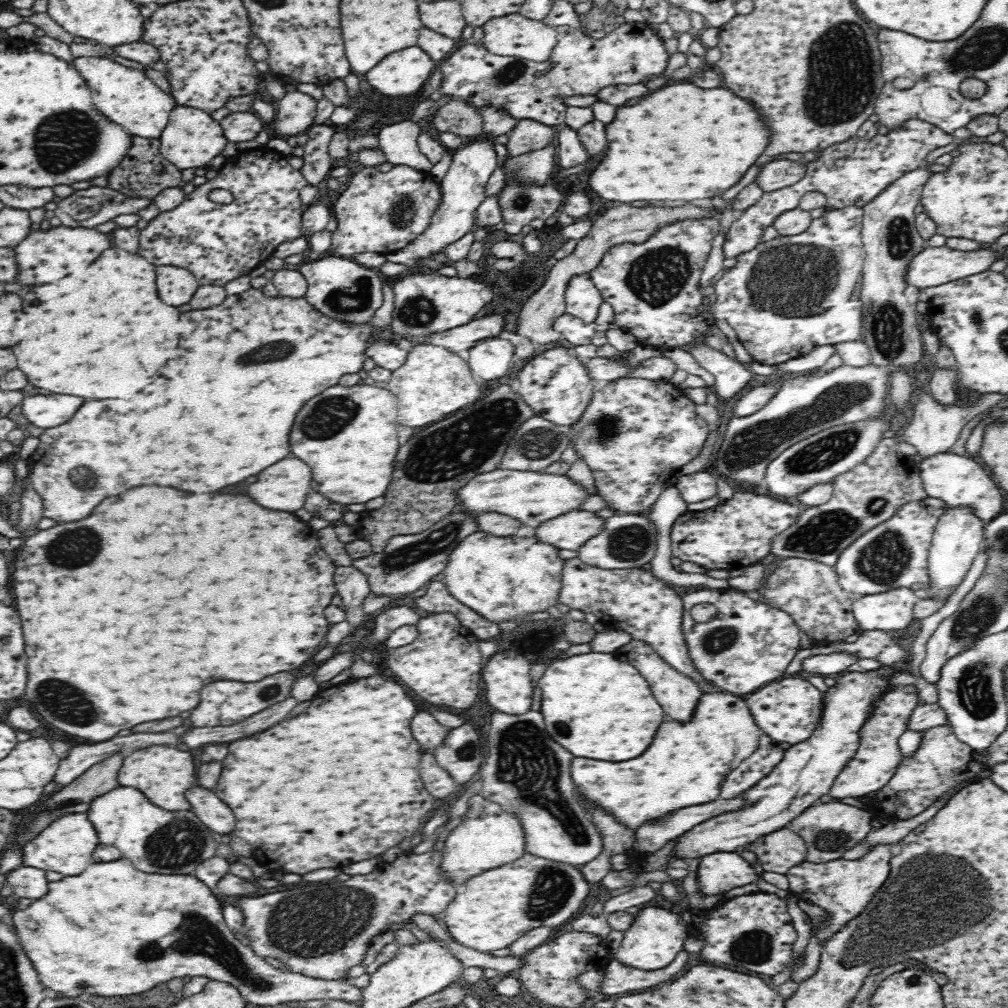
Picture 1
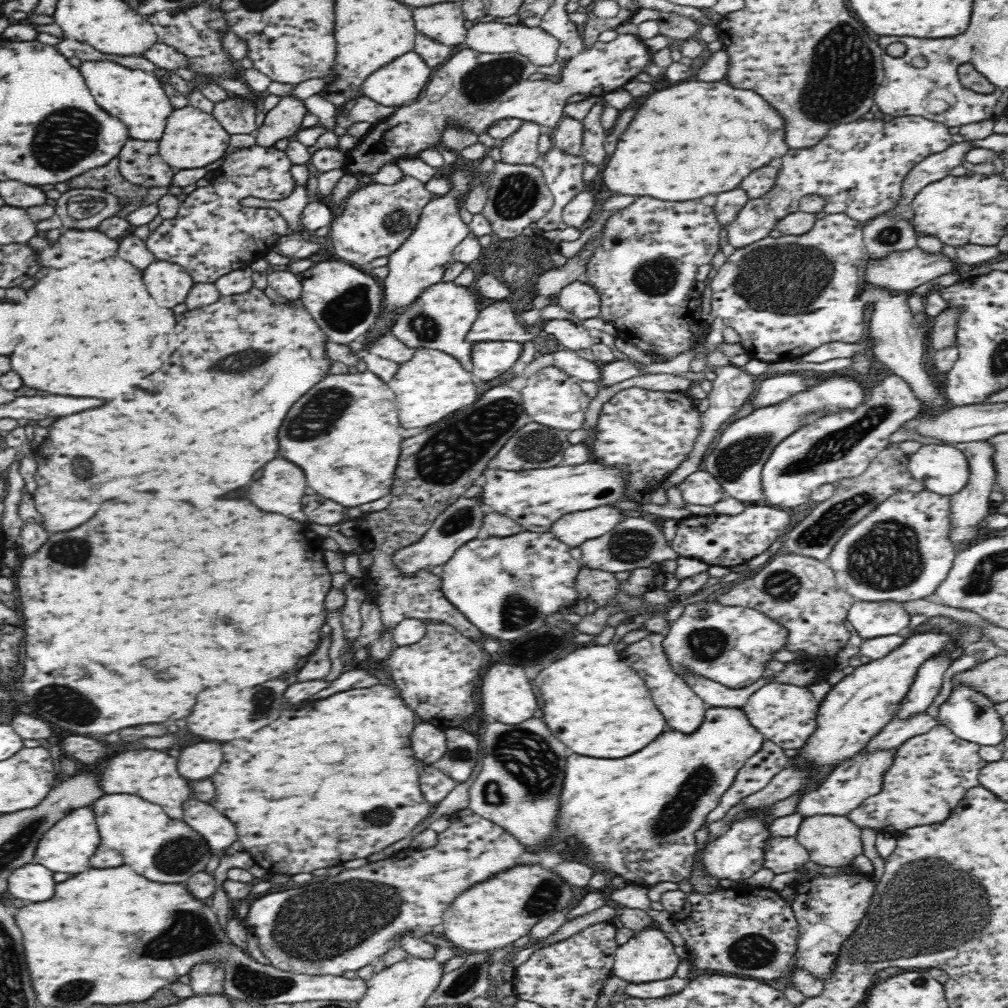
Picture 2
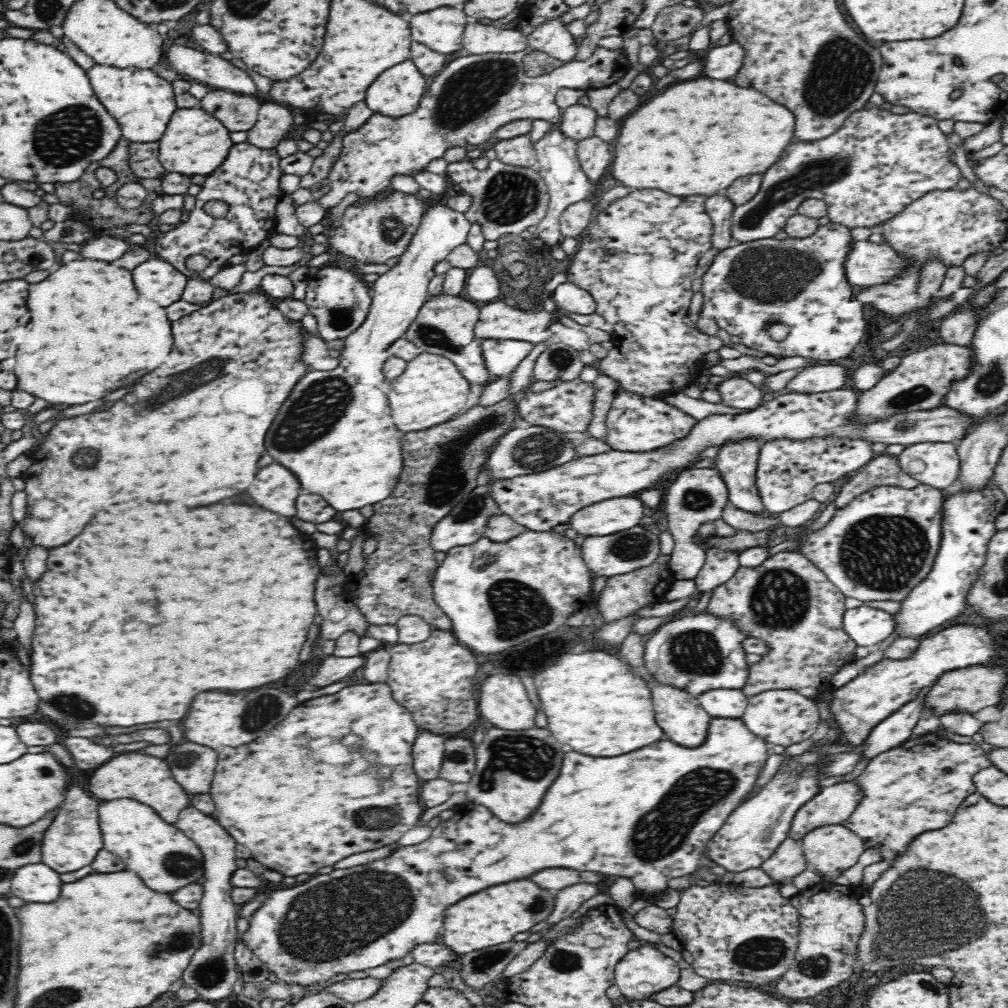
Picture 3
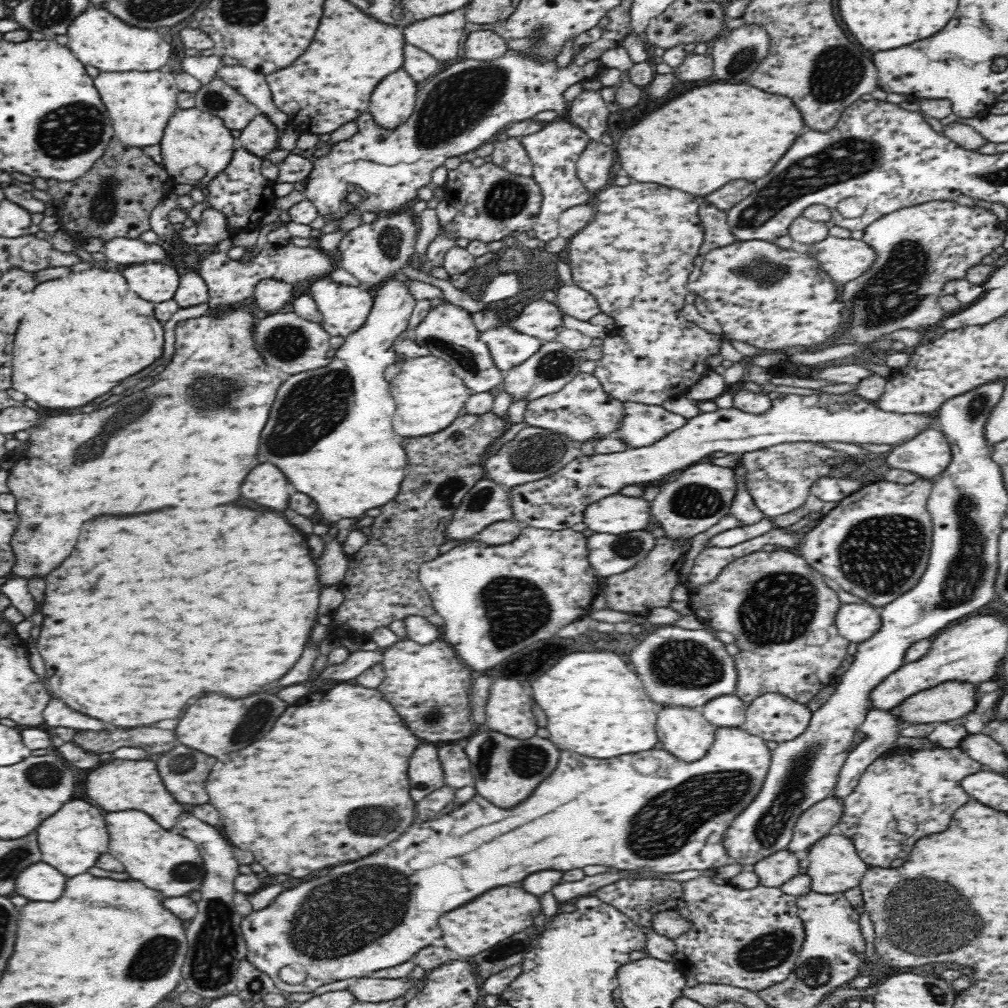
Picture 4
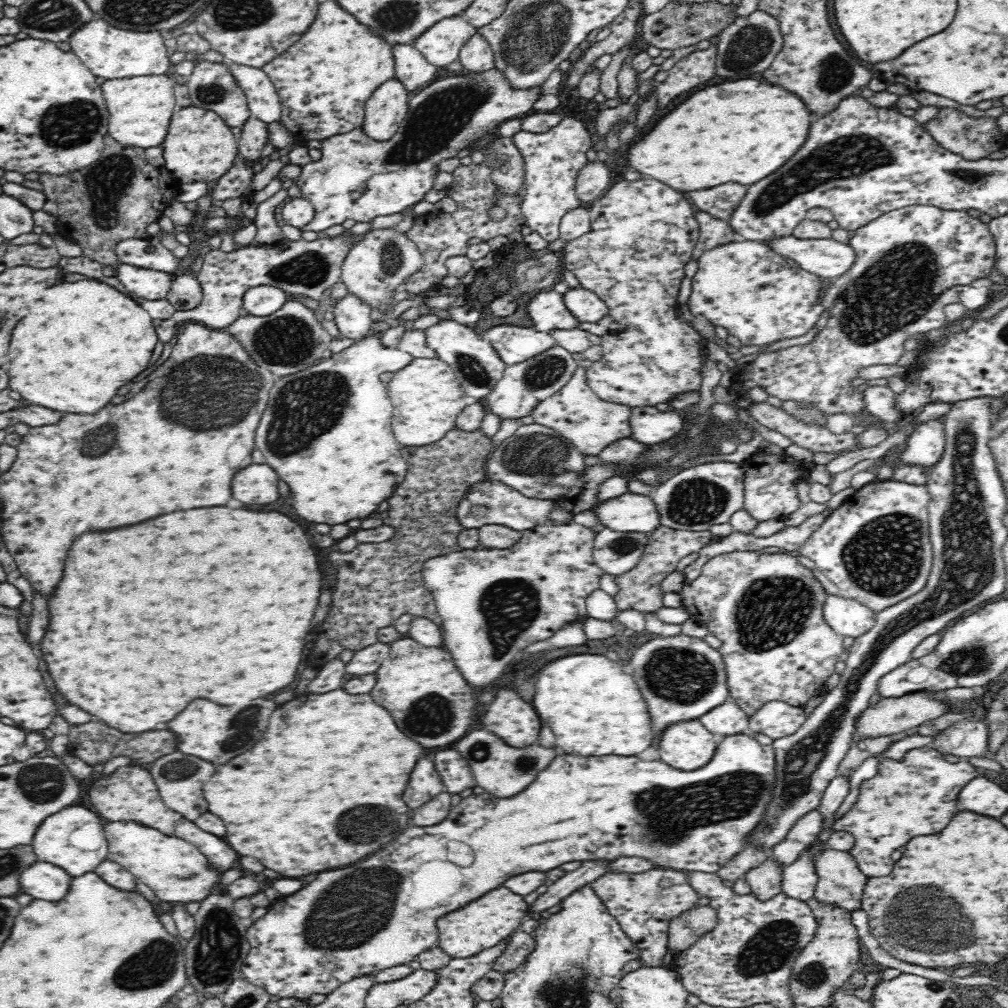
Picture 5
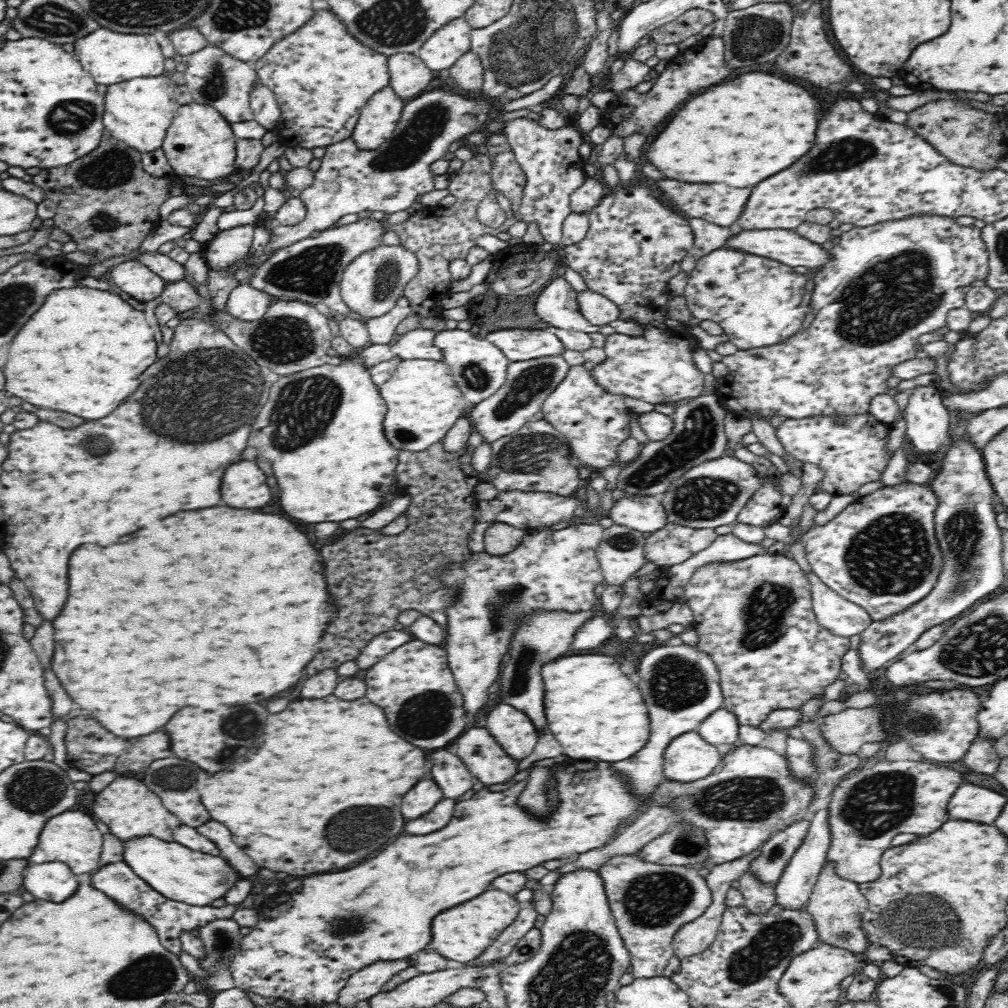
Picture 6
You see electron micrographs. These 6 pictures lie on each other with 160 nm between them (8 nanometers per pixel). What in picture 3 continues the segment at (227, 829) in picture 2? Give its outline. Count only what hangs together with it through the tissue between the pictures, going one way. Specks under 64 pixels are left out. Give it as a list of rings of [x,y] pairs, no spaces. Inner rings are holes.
[[[194,806],[182,810],[178,822],[174,825],[202,848],[203,865],[206,868],[204,870],[206,882],[203,883],[203,895],[197,910],[202,925],[202,946],[198,947],[189,965],[185,968],[182,980],[186,986],[198,991],[199,998],[219,1002],[234,994],[232,985],[238,980],[234,954],[236,936],[238,936],[236,929],[238,905],[232,900],[231,892],[234,886],[230,882],[232,872],[236,870],[236,856],[234,856],[236,842],[214,818],[202,814]]]

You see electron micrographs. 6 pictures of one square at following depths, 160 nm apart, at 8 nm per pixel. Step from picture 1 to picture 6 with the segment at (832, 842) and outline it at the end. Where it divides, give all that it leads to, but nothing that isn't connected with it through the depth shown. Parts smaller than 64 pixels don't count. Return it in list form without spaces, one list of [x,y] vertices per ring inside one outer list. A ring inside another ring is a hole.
[[[827,860],[818,875],[818,880],[805,908],[814,919],[821,942],[845,948],[862,956],[871,942],[866,938],[861,927],[862,914],[868,908],[868,901],[859,886],[857,882],[846,880],[836,874],[835,864]]]

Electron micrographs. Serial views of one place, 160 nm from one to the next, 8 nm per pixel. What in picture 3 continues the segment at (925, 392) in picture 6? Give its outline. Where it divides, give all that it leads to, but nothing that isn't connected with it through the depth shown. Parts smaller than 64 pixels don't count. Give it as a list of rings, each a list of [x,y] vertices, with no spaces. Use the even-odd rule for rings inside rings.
[[[919,442],[909,445],[897,456],[906,474],[919,483],[951,491],[961,473],[956,443]]]

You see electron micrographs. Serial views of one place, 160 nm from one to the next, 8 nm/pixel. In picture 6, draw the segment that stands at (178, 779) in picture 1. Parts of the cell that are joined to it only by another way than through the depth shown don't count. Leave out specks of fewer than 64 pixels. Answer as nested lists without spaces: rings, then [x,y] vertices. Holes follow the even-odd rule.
[[[118,776],[105,790],[96,793],[94,798],[93,816],[107,824],[111,834],[117,836],[119,840],[130,840],[136,836],[151,834],[166,842],[175,841],[172,832],[180,826],[178,818],[174,818],[174,814],[164,806],[162,799],[146,787],[144,781],[132,776]]]

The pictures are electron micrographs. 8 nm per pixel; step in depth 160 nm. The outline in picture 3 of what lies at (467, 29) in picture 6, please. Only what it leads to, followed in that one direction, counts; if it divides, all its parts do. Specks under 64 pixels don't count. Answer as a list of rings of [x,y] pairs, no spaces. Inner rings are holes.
[[[438,8],[410,18],[412,38],[428,48],[450,54],[460,50],[467,24],[470,22],[458,8]]]

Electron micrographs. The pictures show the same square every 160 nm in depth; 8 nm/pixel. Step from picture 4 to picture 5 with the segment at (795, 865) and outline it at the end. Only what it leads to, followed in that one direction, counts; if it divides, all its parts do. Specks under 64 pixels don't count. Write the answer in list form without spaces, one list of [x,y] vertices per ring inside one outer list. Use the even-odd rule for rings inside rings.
[[[769,857],[760,866],[749,870],[745,874],[744,879],[751,886],[752,892],[760,900],[768,900],[768,898],[772,898],[782,892],[783,868],[783,864]]]

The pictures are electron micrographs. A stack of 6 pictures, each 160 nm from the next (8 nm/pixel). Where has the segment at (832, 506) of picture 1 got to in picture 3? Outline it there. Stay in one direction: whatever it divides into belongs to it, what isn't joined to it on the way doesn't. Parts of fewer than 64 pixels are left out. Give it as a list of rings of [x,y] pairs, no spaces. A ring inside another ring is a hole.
[[[885,452],[877,454],[867,465],[864,465],[855,476],[841,486],[834,504],[836,512],[850,506],[855,498],[879,486],[899,486],[910,488],[919,482],[903,471],[898,457]]]

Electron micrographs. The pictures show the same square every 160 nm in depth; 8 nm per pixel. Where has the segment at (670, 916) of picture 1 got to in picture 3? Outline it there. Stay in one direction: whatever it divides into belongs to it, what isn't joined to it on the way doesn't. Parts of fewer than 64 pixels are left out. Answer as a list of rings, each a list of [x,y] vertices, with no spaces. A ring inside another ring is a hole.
[[[644,941],[636,949],[628,950],[625,956],[618,960],[614,976],[614,983],[622,991],[622,995],[628,999],[644,1000],[675,986],[680,978],[680,967],[671,957],[664,955],[654,942]]]

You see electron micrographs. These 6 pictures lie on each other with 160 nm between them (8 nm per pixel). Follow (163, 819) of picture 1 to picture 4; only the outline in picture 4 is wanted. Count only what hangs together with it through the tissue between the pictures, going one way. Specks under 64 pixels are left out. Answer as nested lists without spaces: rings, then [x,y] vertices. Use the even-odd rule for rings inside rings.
[[[118,810],[105,814],[109,850],[118,858],[130,878],[144,882],[148,888],[162,892],[166,898],[183,896],[199,890],[204,876],[204,862],[194,842],[181,834],[162,828],[149,814],[141,810]]]

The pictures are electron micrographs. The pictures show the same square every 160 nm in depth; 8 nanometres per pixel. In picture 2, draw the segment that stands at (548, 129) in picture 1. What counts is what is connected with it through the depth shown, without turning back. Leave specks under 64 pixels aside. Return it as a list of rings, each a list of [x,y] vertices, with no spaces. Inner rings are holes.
[[[521,121],[520,126],[500,144],[501,160],[515,165],[538,164],[539,138],[544,131],[539,124]]]

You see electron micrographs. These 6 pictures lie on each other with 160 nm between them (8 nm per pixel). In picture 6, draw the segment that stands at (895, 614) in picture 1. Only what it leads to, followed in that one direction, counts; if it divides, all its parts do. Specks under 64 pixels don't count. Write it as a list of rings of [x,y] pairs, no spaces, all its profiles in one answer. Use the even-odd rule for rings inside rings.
[[[814,573],[807,574],[811,584],[813,611],[818,624],[832,634],[850,638],[860,635],[873,621],[865,608],[842,598]]]

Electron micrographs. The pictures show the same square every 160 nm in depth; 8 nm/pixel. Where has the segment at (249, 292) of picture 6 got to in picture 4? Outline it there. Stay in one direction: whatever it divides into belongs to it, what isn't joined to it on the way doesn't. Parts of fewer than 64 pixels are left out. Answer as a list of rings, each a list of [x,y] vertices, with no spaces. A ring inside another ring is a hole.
[[[262,278],[255,286],[254,298],[258,308],[266,312],[279,310],[294,300],[293,285],[274,278]]]

